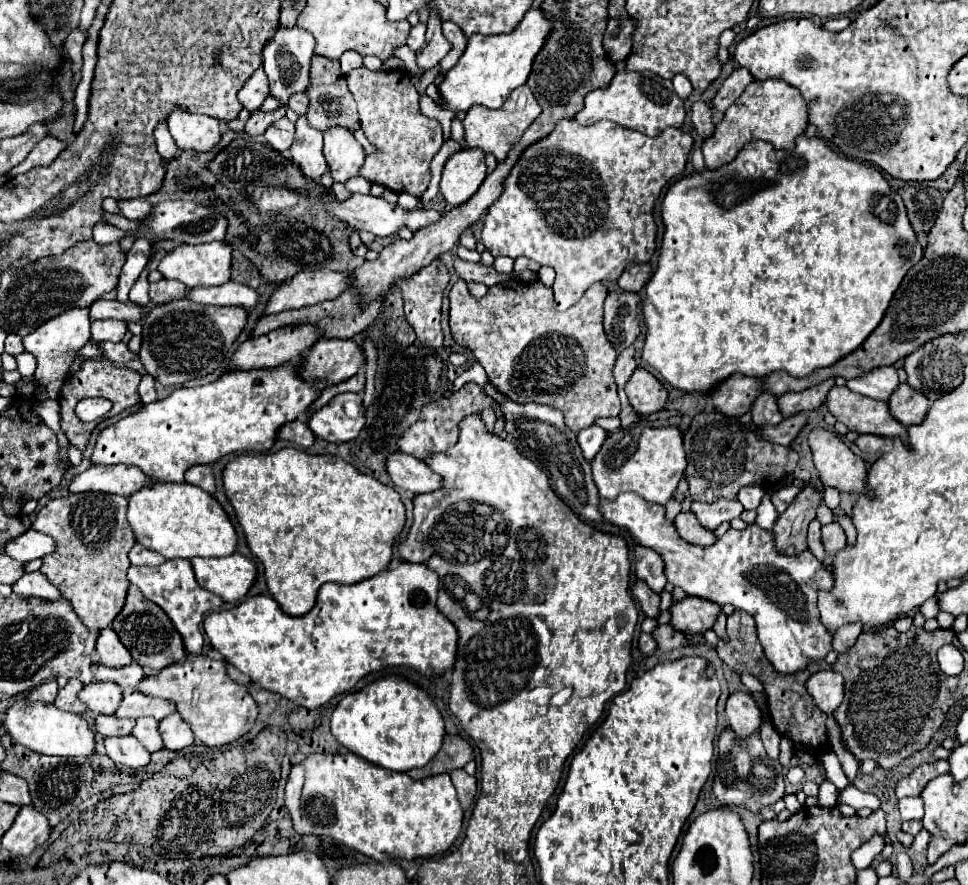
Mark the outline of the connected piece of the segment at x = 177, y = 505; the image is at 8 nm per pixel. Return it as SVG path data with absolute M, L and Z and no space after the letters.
M149 484L129 498L127 520L137 542L171 558L229 556L237 548L237 532L229 522L223 506L199 486L183 484Z

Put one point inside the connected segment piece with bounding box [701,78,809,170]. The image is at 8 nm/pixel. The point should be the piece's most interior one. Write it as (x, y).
(773, 111)

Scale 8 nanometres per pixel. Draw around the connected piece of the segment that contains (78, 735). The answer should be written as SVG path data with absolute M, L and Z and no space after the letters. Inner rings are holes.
M17 700L5 716L5 728L9 730L11 738L25 748L39 752L39 754L49 754L49 756L83 756L89 758L93 756L95 750L95 732L91 730L89 722L81 714L71 714L55 708L53 704L45 702L31 702L31 700Z

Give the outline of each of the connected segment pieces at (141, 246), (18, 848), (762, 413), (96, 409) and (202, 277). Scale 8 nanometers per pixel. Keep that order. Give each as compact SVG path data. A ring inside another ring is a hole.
M135 240L133 248L127 252L127 262L121 270L121 278L119 278L119 286L117 286L117 298L121 302L127 300L127 294L133 286L133 282L139 278L141 270L147 264L147 256L151 250L151 242L149 240Z
M23 806L13 822L13 826L1 838L5 850L15 856L29 856L37 846L47 842L51 826L33 806Z
M761 394L757 398L757 402L753 404L751 410L753 416L753 424L757 426L767 426L767 424L779 424L783 420L779 408L777 408L777 400L773 394Z
M87 398L87 400L81 400L75 408L75 414L83 420L83 422L93 422L93 420L99 420L103 418L105 414L109 414L111 410L111 402L105 400L105 398Z
M225 242L177 246L159 264L165 278L179 280L191 288L221 286L231 278L231 248Z

